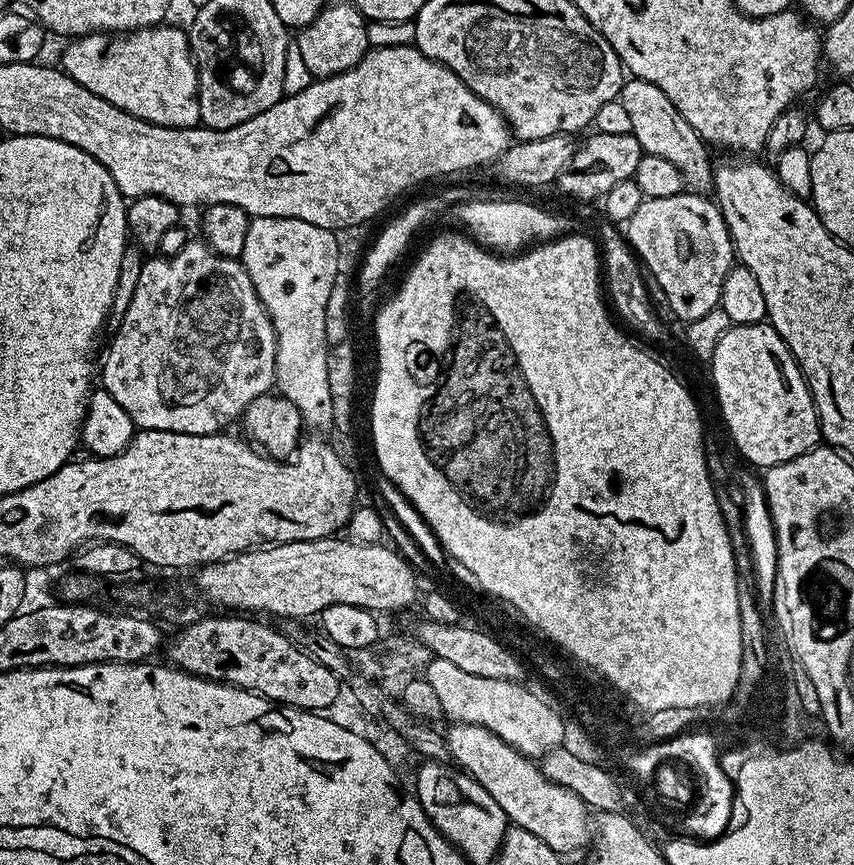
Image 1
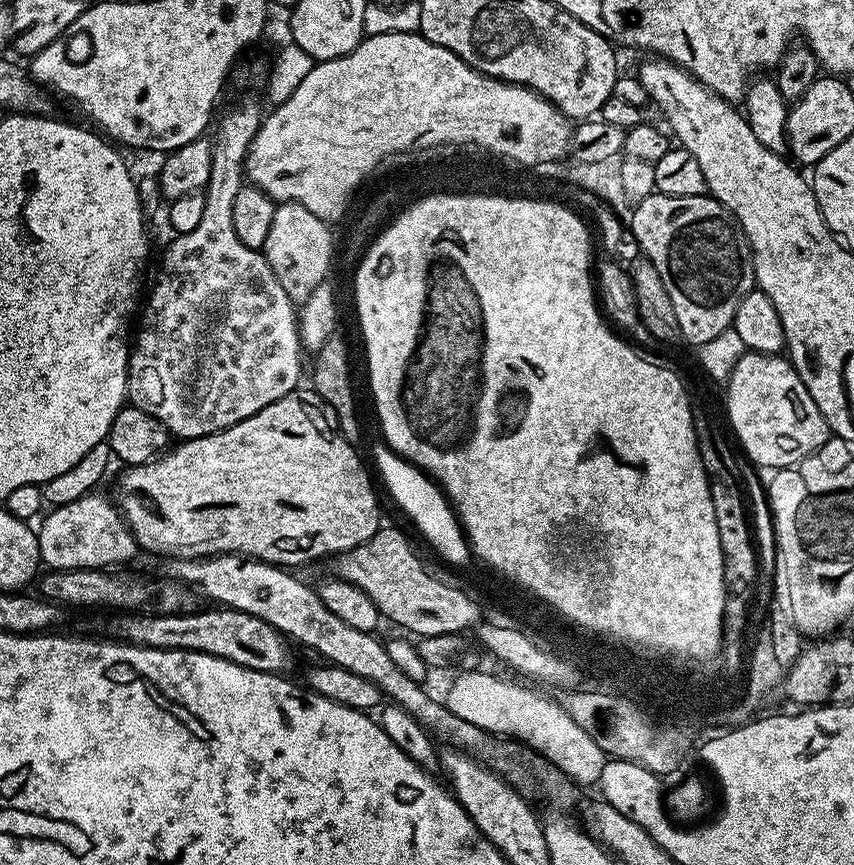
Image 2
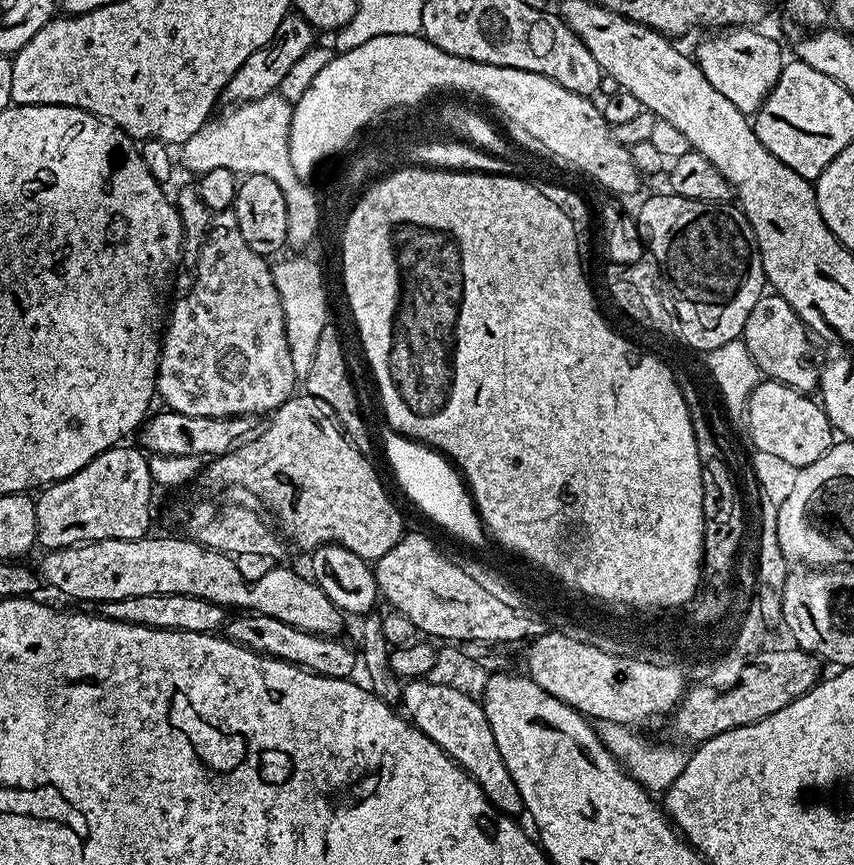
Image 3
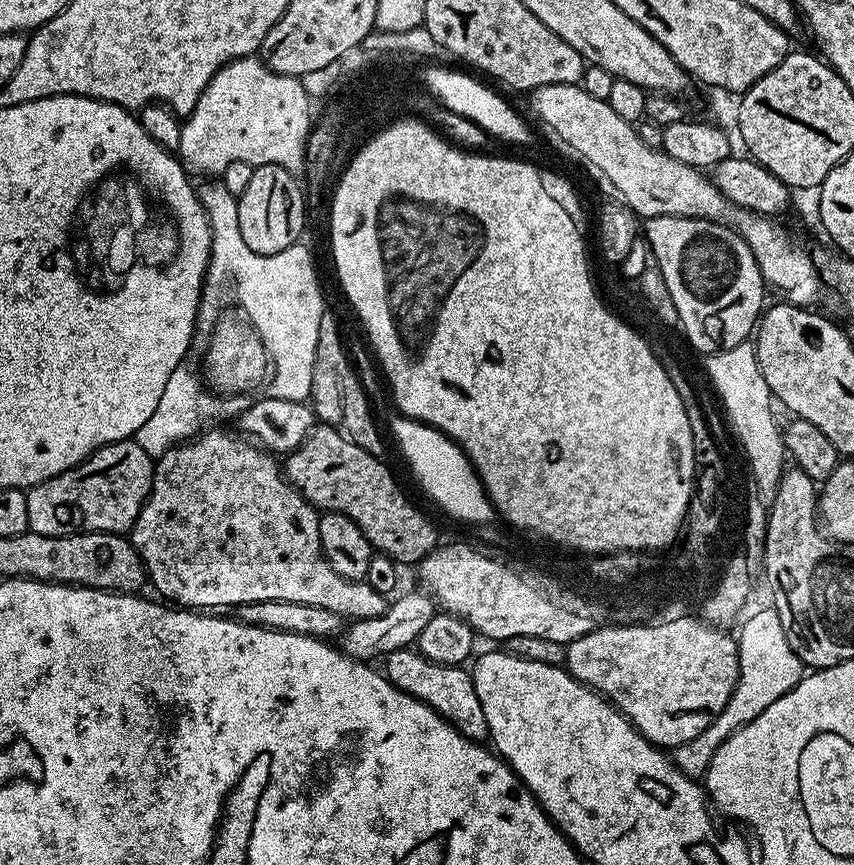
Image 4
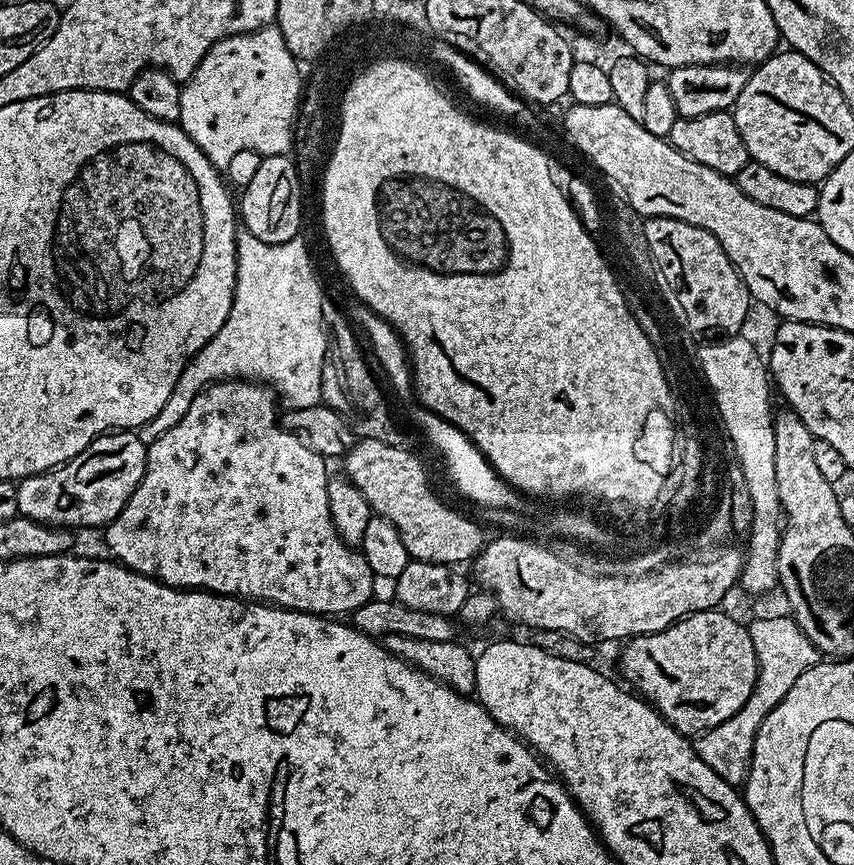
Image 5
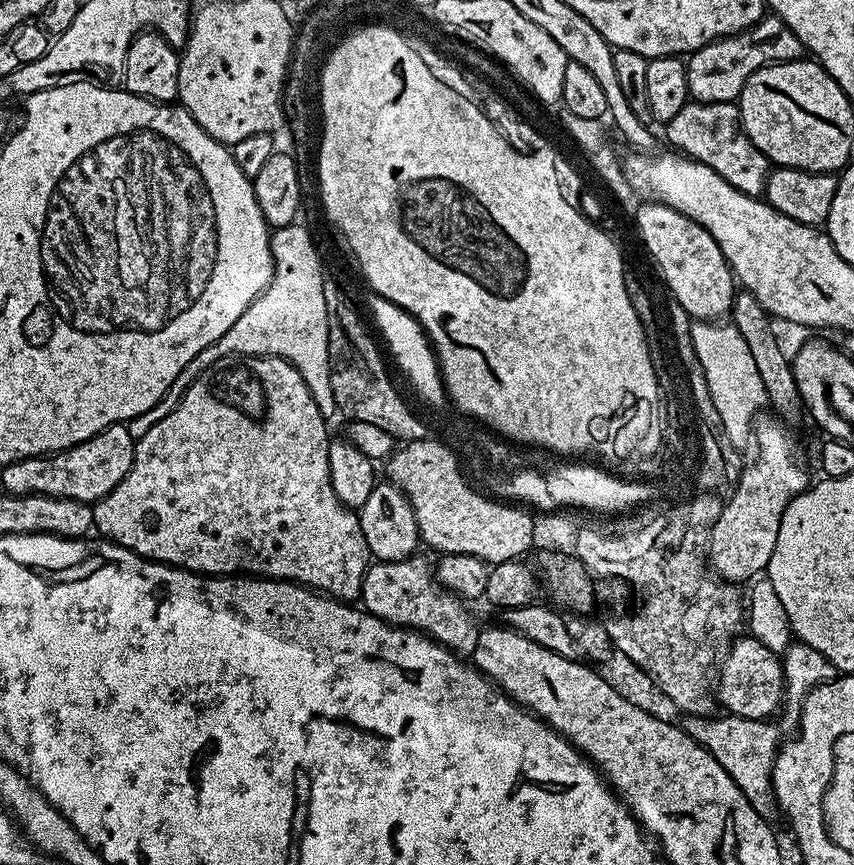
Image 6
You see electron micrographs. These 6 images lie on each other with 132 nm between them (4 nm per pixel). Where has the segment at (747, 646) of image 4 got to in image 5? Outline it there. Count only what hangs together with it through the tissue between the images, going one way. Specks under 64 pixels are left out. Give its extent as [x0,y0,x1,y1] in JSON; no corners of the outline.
[694,615,822,786]

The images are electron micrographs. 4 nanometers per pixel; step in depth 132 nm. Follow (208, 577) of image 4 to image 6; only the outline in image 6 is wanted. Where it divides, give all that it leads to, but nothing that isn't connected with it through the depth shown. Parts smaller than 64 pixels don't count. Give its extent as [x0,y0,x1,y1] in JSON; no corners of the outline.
[92,356,370,602]

